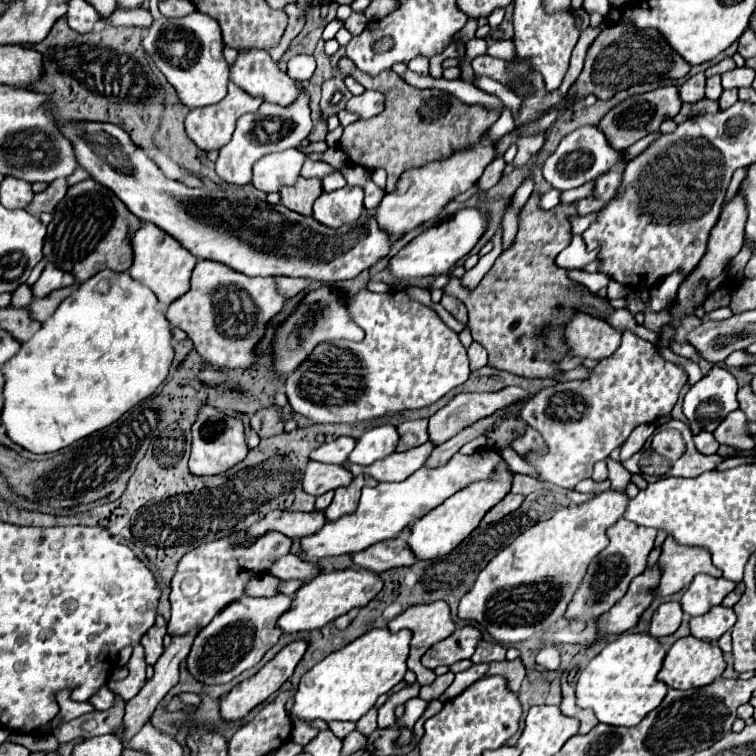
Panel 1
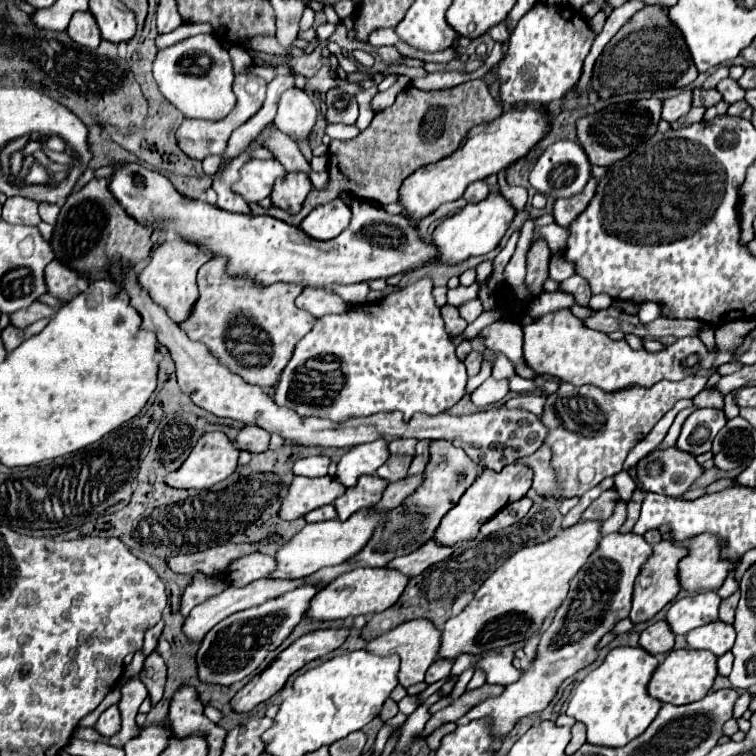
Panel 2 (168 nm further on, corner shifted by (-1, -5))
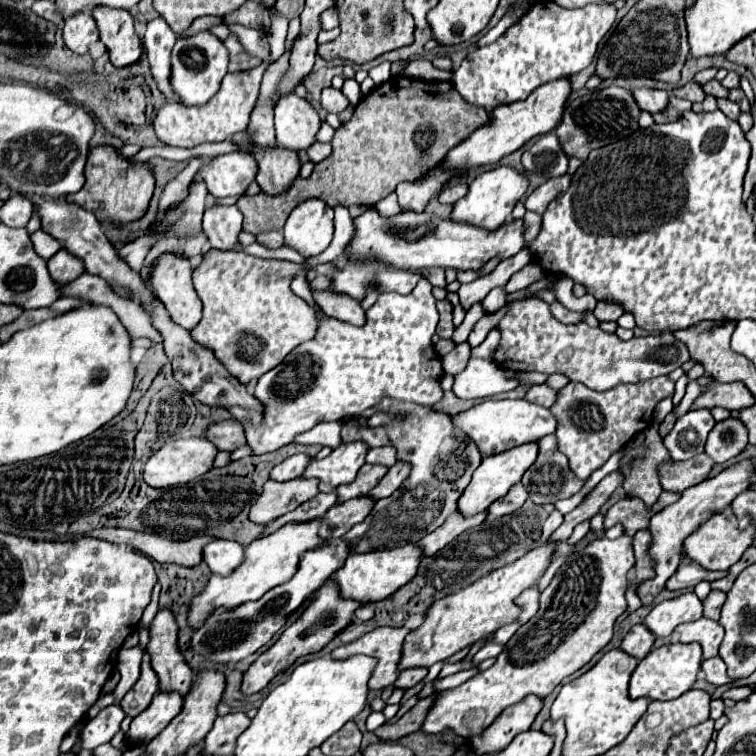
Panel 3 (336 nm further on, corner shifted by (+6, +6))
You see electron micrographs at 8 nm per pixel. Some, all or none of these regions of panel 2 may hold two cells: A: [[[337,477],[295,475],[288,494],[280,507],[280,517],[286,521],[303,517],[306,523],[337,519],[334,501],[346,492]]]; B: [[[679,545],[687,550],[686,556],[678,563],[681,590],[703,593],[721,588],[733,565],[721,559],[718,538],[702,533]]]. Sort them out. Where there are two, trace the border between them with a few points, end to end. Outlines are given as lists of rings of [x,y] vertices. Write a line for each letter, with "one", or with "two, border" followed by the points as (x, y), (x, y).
A: two, border (332, 504), (328, 503), (315, 507), (303, 517)
B: one

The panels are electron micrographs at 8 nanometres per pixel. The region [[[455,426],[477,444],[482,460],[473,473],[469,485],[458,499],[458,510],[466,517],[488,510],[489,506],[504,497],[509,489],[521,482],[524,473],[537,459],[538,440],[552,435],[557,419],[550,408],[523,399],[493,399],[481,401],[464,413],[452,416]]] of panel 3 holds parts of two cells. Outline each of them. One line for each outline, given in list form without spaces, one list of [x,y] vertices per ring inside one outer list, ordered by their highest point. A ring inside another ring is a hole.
[[[490,398],[481,401],[479,405],[475,404],[464,413],[452,416],[452,420],[463,434],[477,444],[482,456],[495,455],[524,443],[538,441],[546,435],[554,434],[558,424],[550,408],[530,403],[524,398],[517,400]]]
[[[532,441],[495,455],[482,456],[481,463],[473,473],[469,485],[467,485],[465,492],[462,493],[461,498],[458,499],[460,513],[470,517],[481,513],[481,511],[488,510],[489,506],[500,497],[504,497],[513,485],[521,482],[524,473],[537,459],[538,451],[538,441]]]

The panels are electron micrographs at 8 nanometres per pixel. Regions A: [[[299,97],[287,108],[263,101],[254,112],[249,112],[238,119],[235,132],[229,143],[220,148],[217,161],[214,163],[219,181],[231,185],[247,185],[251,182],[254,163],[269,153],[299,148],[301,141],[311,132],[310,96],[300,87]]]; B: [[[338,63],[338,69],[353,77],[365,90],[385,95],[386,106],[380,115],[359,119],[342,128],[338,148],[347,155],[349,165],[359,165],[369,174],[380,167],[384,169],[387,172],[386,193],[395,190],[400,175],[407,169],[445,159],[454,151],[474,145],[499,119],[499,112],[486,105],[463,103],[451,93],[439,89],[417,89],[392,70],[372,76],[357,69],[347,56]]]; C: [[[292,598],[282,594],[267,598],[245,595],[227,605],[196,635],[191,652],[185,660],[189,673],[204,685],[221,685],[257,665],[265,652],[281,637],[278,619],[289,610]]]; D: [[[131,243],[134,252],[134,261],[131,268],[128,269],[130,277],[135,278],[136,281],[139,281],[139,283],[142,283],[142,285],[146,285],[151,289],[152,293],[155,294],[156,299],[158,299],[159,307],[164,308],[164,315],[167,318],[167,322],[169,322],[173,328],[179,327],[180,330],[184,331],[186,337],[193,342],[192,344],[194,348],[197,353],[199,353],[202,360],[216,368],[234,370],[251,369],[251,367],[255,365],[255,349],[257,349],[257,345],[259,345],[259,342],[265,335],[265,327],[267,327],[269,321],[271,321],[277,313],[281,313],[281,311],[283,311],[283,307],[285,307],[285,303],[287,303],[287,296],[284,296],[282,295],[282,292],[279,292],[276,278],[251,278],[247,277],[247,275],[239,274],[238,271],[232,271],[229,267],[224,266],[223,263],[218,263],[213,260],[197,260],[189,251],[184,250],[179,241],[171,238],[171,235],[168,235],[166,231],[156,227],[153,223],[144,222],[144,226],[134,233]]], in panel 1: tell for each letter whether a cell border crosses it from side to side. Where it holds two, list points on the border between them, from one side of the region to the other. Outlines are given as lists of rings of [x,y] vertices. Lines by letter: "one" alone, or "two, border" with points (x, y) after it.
A: one
B: one
C: one
D: two, border (198, 260), (190, 274), (190, 287), (164, 308)

